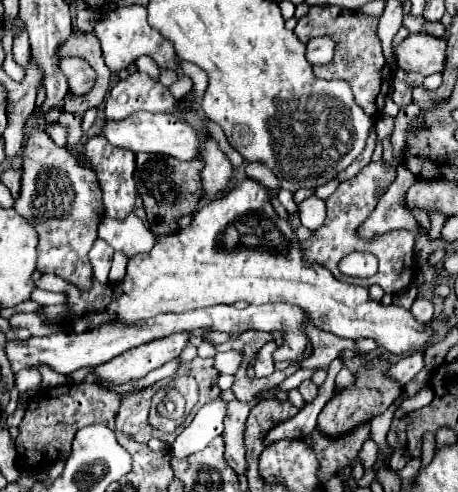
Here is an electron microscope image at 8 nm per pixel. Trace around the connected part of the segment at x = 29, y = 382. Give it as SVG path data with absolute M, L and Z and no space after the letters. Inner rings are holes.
M22 370L18 376L16 376L16 386L18 390L34 390L36 386L42 384L42 376L38 370Z

